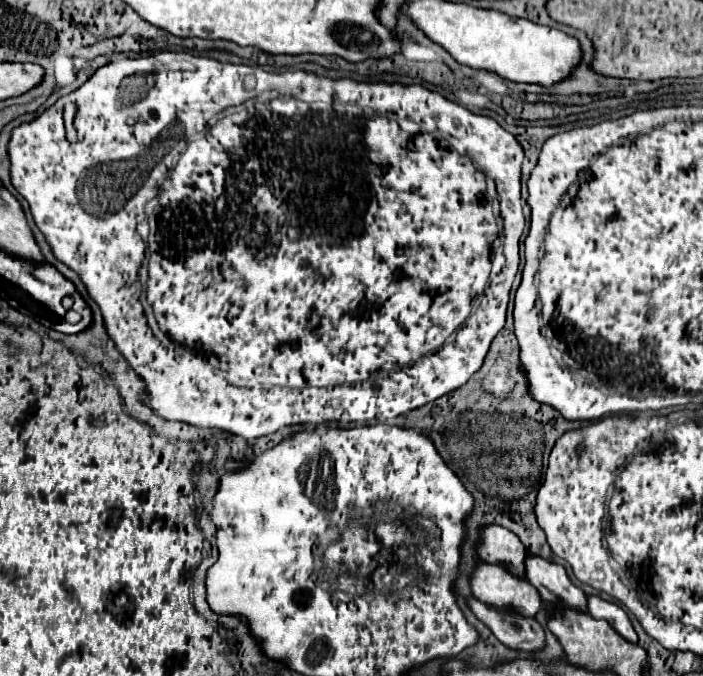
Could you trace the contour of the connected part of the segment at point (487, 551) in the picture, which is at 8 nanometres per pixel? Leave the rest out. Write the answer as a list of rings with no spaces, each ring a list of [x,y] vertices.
[[[499,525],[481,527],[479,541],[477,541],[477,553],[483,561],[503,565],[505,569],[511,569],[513,575],[525,577],[523,559],[527,555],[527,549],[511,531]]]

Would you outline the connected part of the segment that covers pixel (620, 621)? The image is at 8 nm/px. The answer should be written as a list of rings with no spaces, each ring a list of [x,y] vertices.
[[[589,595],[587,597],[587,611],[591,617],[595,619],[605,619],[615,631],[621,633],[621,637],[625,637],[627,641],[631,643],[637,643],[637,635],[633,631],[633,625],[627,617],[627,613],[617,605],[617,603],[611,603],[611,601],[605,601],[601,599],[599,595]]]

